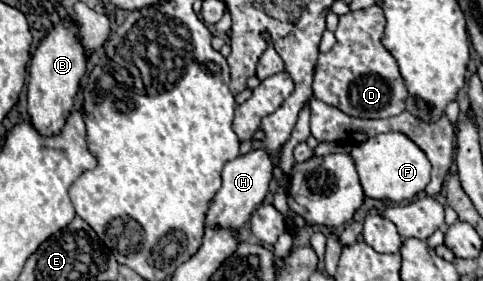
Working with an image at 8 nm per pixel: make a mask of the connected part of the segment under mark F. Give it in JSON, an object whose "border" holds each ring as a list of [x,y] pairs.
{"border":[[[386,132],[368,138],[366,142],[354,146],[350,150],[350,156],[356,164],[364,196],[372,200],[388,200],[388,202],[412,200],[426,188],[430,180],[428,158],[424,156],[424,152],[420,152],[420,148],[416,148],[416,144],[412,144],[412,140],[408,140],[408,136],[400,132]]]}

